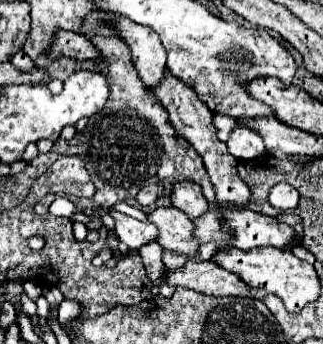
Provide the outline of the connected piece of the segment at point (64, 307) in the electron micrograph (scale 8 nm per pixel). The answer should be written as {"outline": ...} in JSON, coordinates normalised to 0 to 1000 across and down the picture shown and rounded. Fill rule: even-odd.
{"outline":[[[198,869],[192,887],[180,892],[180,933],[186,933],[192,945],[204,945],[204,939],[223,933],[235,916],[248,916],[248,892],[235,892],[235,881]]]}

